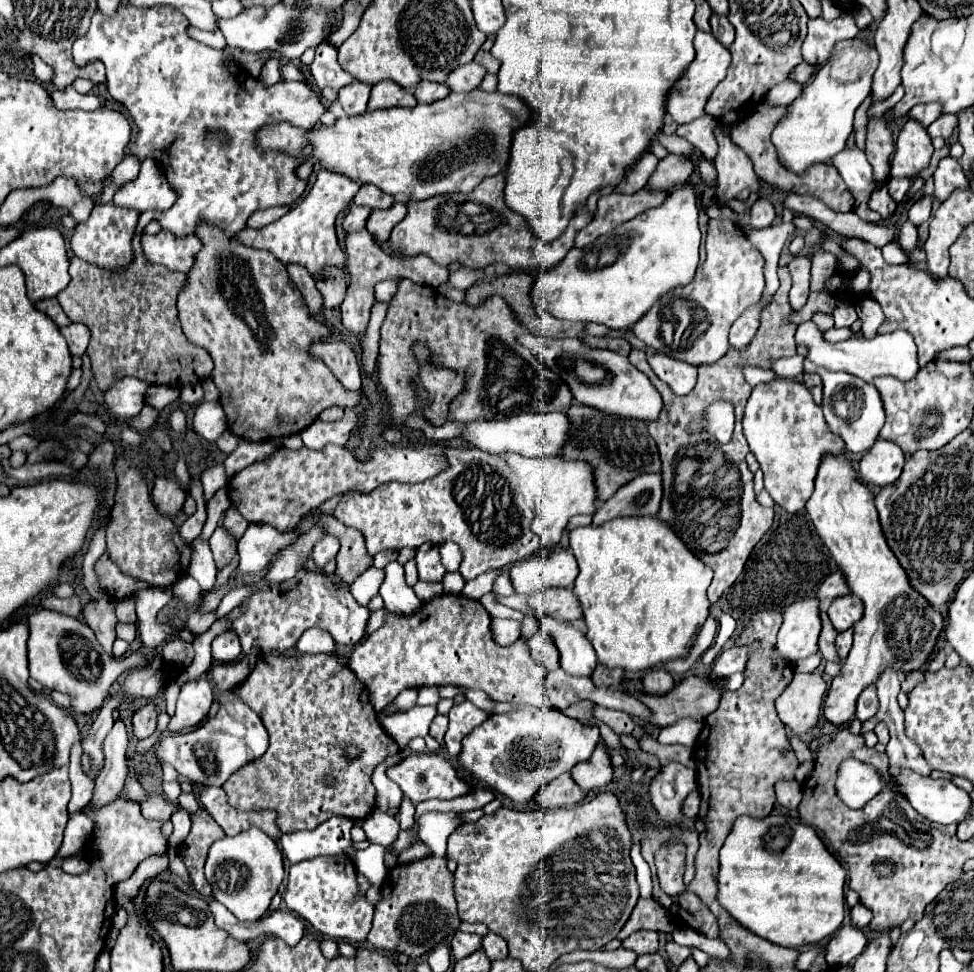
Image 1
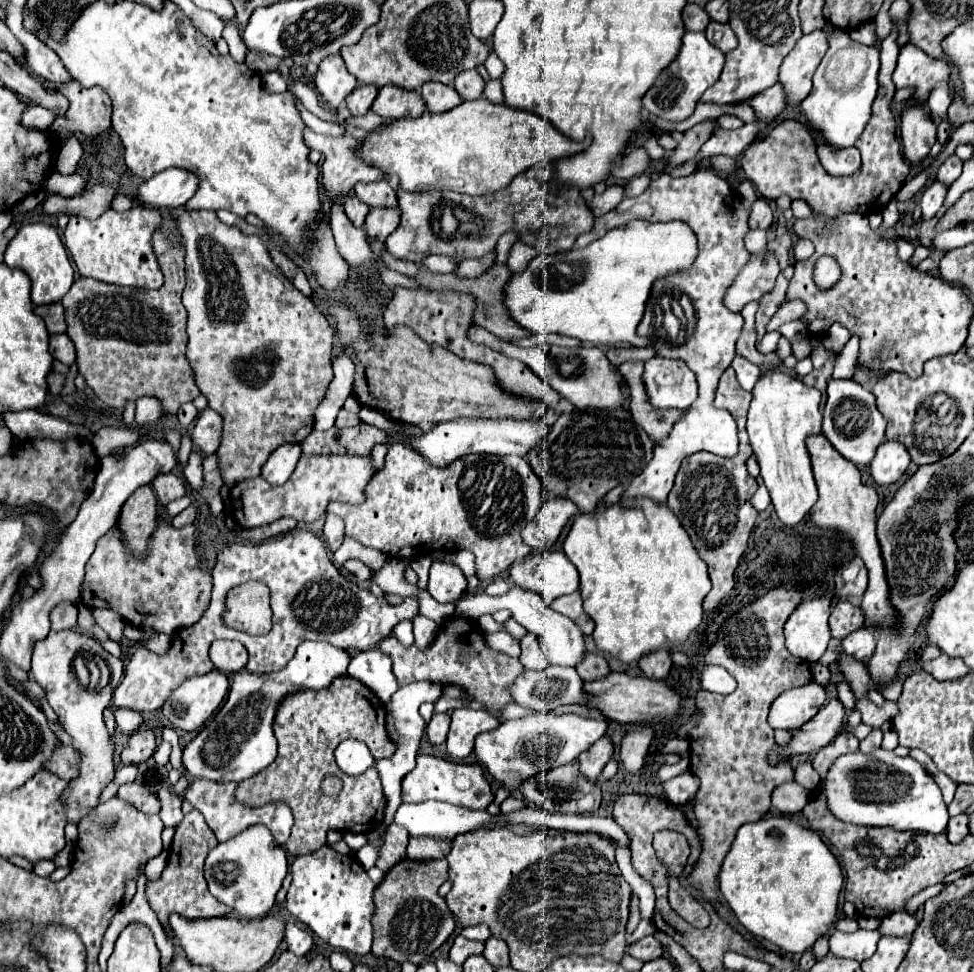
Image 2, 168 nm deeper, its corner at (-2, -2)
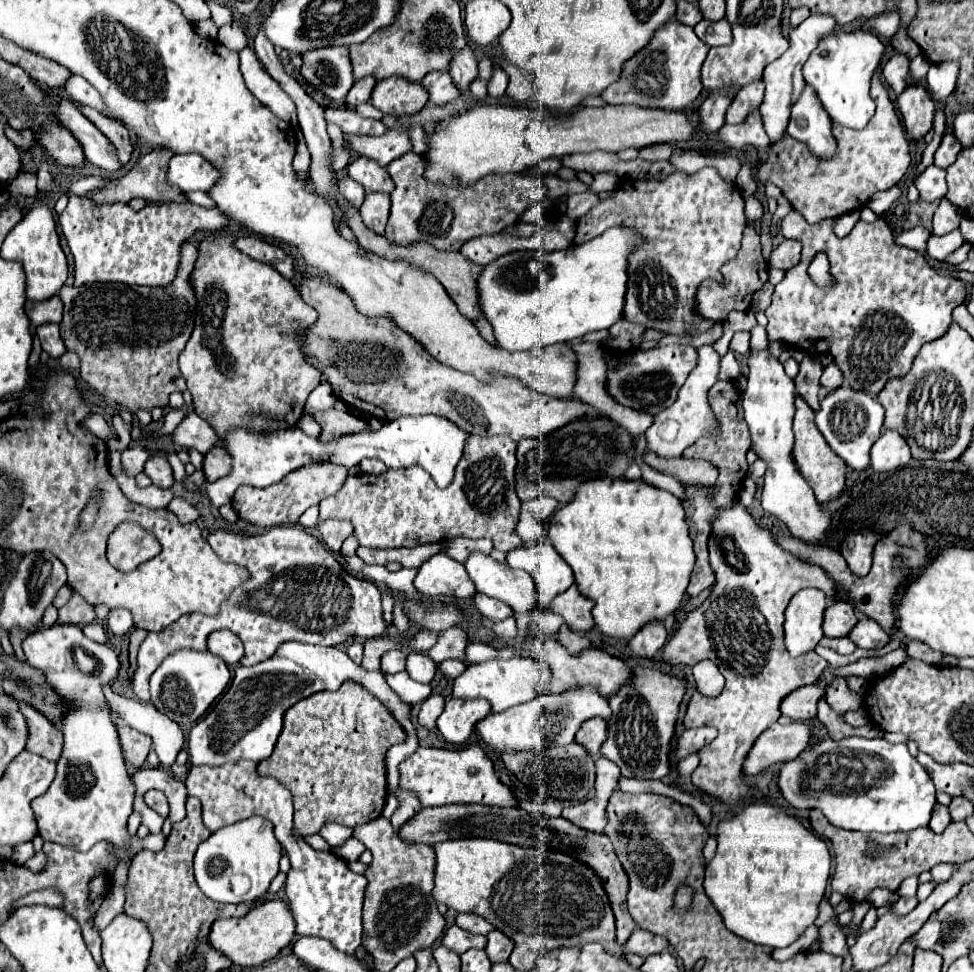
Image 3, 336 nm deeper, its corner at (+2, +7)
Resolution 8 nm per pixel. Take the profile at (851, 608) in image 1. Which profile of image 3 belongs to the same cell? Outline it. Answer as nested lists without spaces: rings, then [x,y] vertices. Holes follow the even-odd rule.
[[[836,600],[824,612],[822,630],[824,630],[824,636],[828,636],[828,638],[844,638],[856,626],[856,622],[858,622],[858,618],[856,618],[852,604],[844,602],[844,600]]]

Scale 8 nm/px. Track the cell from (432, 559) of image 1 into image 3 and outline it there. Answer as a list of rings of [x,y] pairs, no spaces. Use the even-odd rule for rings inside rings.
[[[446,554],[430,556],[418,570],[416,588],[426,596],[454,596],[472,598],[476,594],[474,582],[466,576],[464,564]]]

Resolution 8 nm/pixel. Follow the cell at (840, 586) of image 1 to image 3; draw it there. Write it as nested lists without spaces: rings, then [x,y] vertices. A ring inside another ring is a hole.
[[[862,530],[856,534],[850,534],[842,546],[840,546],[840,554],[844,556],[848,568],[852,570],[852,574],[856,576],[866,576],[870,572],[870,564],[872,564],[872,548],[876,544],[880,534],[874,534],[870,530]]]

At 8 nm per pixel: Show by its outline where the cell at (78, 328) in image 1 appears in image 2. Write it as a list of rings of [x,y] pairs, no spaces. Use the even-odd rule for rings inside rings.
[[[50,335],[50,353],[64,365],[72,365],[76,361],[76,351],[68,335]]]

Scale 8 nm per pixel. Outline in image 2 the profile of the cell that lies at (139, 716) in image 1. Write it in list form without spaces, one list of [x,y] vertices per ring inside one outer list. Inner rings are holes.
[[[140,729],[130,735],[128,745],[122,751],[122,763],[124,765],[140,765],[152,757],[156,751],[156,739],[152,729]]]

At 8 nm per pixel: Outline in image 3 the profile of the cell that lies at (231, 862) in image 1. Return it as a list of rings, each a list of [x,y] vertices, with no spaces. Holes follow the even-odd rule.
[[[252,816],[216,830],[198,846],[194,856],[196,882],[210,900],[230,904],[254,902],[268,892],[270,882],[278,874],[280,856],[282,846],[274,836],[272,824],[266,822],[262,816]]]

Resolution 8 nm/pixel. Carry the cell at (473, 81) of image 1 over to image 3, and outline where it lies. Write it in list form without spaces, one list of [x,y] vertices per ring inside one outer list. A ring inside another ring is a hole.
[[[466,48],[464,52],[458,52],[458,56],[454,56],[450,64],[450,76],[462,92],[468,90],[468,86],[478,78],[478,58],[472,50]]]

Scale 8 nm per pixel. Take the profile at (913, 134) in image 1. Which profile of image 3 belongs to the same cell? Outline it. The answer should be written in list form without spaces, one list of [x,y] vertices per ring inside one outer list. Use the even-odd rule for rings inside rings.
[[[912,84],[898,96],[898,108],[902,112],[904,128],[910,140],[922,140],[932,128],[936,104],[924,86]]]

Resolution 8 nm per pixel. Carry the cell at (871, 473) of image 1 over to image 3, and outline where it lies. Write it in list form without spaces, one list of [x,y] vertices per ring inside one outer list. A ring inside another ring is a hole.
[[[884,430],[870,450],[874,472],[894,472],[910,462],[910,448],[896,430]]]

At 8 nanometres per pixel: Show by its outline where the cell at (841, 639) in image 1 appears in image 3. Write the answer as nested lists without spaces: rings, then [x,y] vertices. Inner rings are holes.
[[[862,618],[854,628],[852,632],[848,634],[848,638],[852,642],[858,644],[858,648],[882,648],[888,644],[888,636],[886,632],[870,618]]]

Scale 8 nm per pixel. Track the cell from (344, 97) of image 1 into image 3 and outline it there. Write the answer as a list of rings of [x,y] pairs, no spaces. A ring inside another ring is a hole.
[[[366,76],[358,82],[354,82],[354,86],[350,88],[348,96],[346,96],[346,104],[352,108],[356,104],[362,104],[362,102],[368,102],[370,100],[370,94],[374,90],[374,84],[376,84],[376,78],[372,76]]]

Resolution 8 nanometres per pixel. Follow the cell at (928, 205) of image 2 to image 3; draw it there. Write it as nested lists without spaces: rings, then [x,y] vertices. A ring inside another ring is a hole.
[[[928,166],[916,180],[914,180],[920,198],[926,202],[934,202],[946,196],[948,186],[946,186],[946,170],[938,168],[938,166]]]

